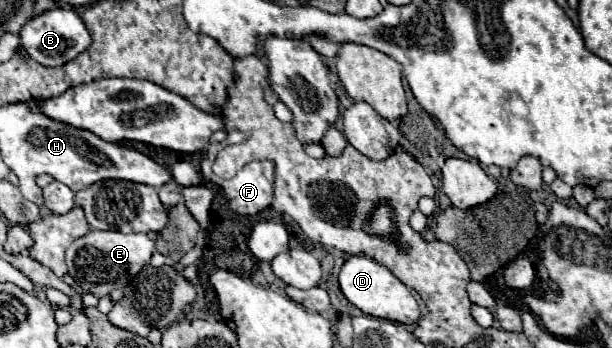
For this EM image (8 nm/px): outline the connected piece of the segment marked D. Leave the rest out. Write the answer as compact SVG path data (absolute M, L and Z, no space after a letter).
M351 256L345 260L341 272L339 272L339 288L345 294L345 298L357 306L361 312L375 316L375 318L385 318L385 320L395 320L401 324L413 324L419 320L419 306L417 300L411 296L409 288L383 264L367 258L367 256Z

